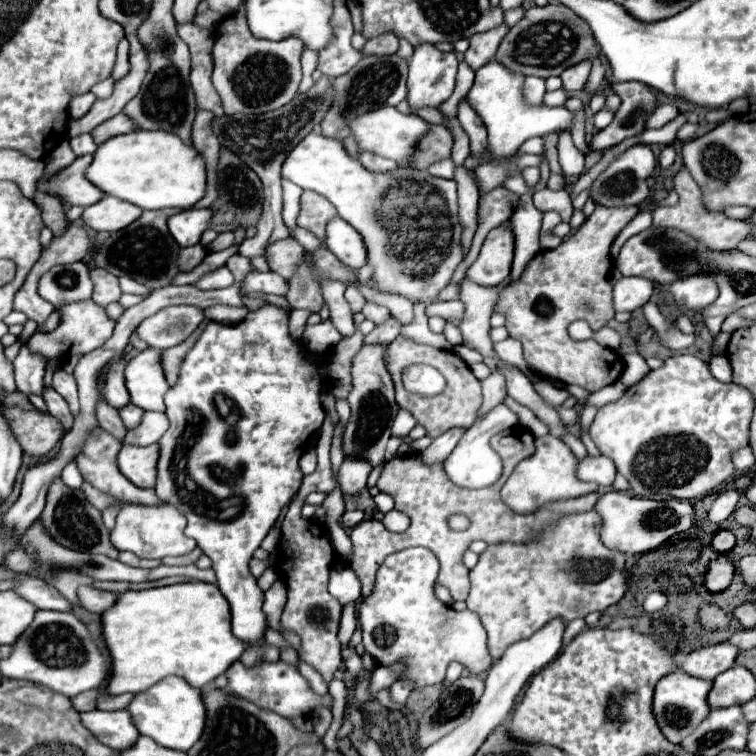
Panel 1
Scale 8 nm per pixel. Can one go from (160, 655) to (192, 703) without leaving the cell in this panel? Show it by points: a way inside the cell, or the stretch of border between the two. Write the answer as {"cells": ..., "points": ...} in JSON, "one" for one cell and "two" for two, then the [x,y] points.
{"cells":"two","points":[[134,695],[148,690],[150,686],[171,675],[183,678],[190,686],[201,691]]}

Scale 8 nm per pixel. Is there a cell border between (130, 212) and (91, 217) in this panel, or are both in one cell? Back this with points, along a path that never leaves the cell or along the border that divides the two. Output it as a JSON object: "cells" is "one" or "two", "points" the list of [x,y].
{"cells":"one","points":[[111,214]]}

